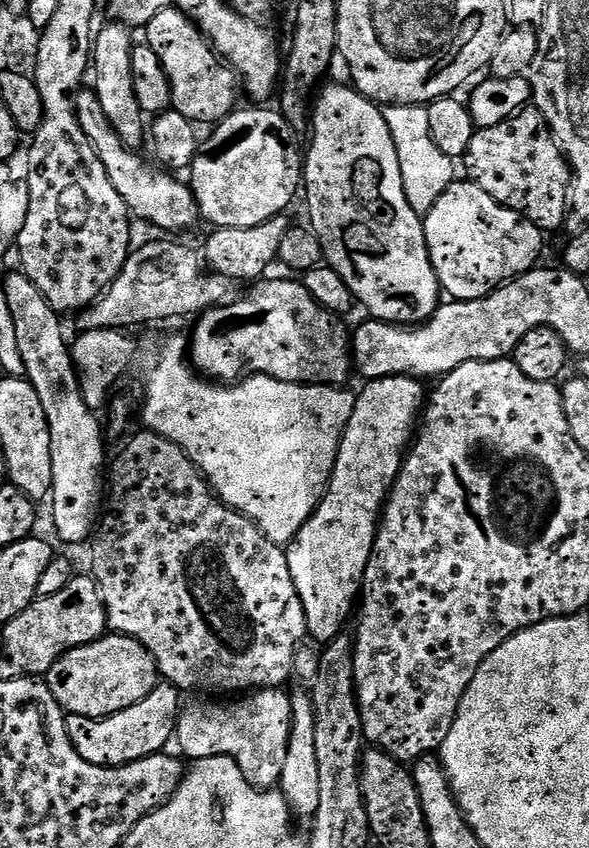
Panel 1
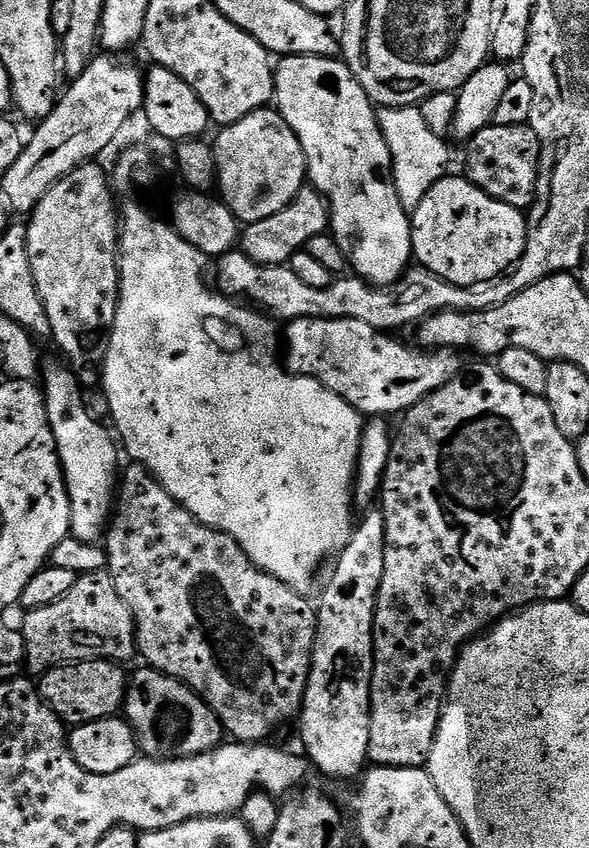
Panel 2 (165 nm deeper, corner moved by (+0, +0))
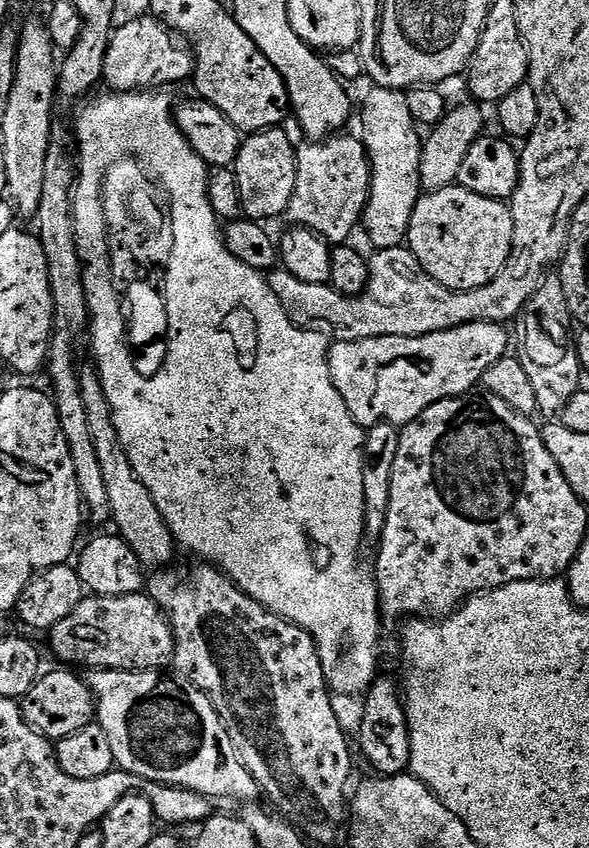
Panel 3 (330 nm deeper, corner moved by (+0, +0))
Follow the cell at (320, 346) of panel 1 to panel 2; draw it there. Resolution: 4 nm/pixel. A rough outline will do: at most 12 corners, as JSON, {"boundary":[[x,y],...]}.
{"boundary":[[350,318],[287,321],[286,367],[368,418],[461,371]]}

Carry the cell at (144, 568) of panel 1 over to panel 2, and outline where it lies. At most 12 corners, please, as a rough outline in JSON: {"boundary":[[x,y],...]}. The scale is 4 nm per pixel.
{"boundary":[[129,463],[106,533],[143,663],[258,744],[316,608]]}

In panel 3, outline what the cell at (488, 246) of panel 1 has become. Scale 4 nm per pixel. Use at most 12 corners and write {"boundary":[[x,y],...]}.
{"boundary":[[453,186],[421,195],[406,244],[469,292],[506,266],[505,201]]}

